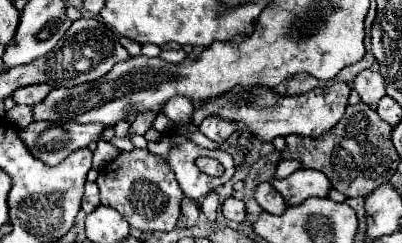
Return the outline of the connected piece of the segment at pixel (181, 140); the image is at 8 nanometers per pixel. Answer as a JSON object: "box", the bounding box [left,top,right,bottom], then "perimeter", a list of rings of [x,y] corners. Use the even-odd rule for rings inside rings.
{"box":[148,131,236,201],"perimeter":[[[166,131],[166,133],[160,135],[160,139],[148,141],[148,151],[154,153],[154,155],[164,157],[164,159],[170,163],[170,167],[174,167],[176,179],[178,179],[178,183],[180,183],[184,195],[190,197],[190,199],[194,199],[194,201],[200,201],[202,197],[206,197],[208,193],[212,193],[216,187],[220,187],[220,185],[224,185],[226,181],[230,181],[232,175],[234,175],[234,171],[236,171],[234,161],[232,161],[232,155],[230,155],[226,149],[204,149],[204,147],[196,145],[194,141],[190,141],[188,137],[184,137],[184,135],[176,133],[176,131]],[[202,155],[208,155],[208,157],[218,159],[218,161],[224,165],[224,173],[222,173],[220,177],[210,177],[210,175],[202,173],[202,171],[194,165],[196,157],[202,157]]]}

